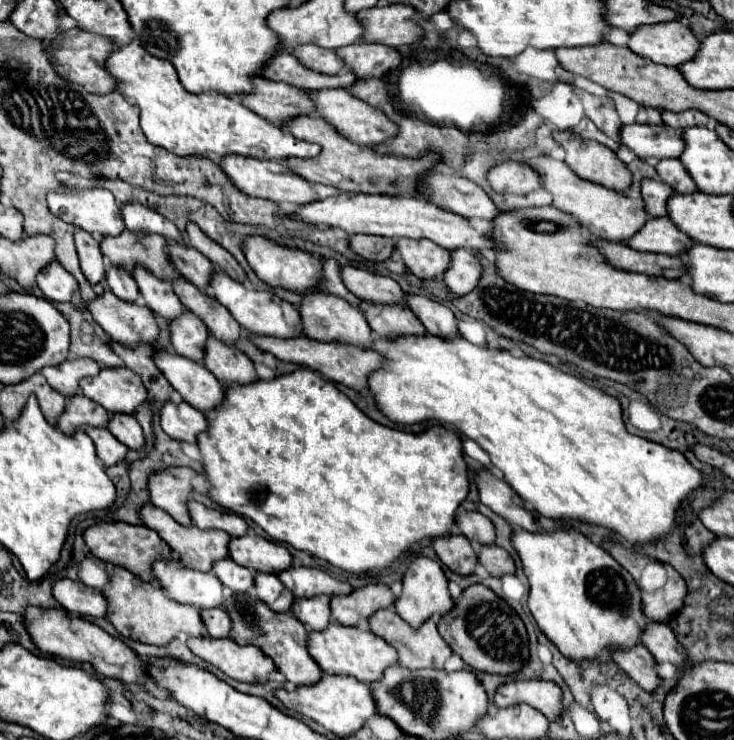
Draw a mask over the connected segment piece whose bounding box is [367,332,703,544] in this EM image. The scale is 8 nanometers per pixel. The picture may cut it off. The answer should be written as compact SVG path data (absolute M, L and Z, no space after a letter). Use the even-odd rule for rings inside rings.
M429 332L395 340L373 336L371 350L379 352L385 360L381 368L367 376L367 386L377 408L397 424L433 418L457 426L489 454L491 462L503 472L505 482L527 500L537 516L541 514L555 520L579 518L589 524L605 526L631 544L643 544L671 532L681 500L703 484L703 474L695 470L681 452L631 436L625 430L617 398L543 360L477 346L463 336L441 338Z

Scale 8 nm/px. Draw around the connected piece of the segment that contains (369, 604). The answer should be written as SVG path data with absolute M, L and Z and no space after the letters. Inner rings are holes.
M367 584L353 590L347 596L331 596L331 616L339 624L359 626L371 618L379 608L389 608L395 602L395 594L385 584Z

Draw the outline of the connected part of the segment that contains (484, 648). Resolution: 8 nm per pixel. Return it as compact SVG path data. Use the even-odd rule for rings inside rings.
M471 584L439 620L439 634L471 668L491 674L517 672L529 658L529 638L517 612L483 584Z

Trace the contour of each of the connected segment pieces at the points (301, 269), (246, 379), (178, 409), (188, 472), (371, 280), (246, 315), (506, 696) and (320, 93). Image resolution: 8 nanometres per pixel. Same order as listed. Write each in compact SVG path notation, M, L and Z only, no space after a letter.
M247 236L245 242L241 244L241 248L243 248L243 254L245 254L249 266L269 286L281 286L281 288L287 288L287 290L305 292L321 280L321 274L323 274L321 262L305 250L287 248L287 246L281 246L281 244L277 244L269 238L263 238L263 236Z
M215 336L207 338L205 344L205 368L223 384L229 386L233 382L237 384L249 384L259 380L253 362L235 346L229 346L225 342L219 342Z
M167 400L161 408L161 428L175 440L195 442L197 434L207 426L205 414L187 402Z
M169 466L169 468L157 470L147 480L151 504L165 510L177 522L191 526L189 512L185 510L185 502L193 490L191 480L195 476L197 476L195 470L179 468L179 466Z
M343 266L341 268L341 280L349 292L353 292L361 300L369 302L401 302L405 298L405 292L399 288L399 284L393 278L369 274L361 268Z
M213 270L211 276L211 294L233 314L233 318L239 322L243 330L249 334L261 334L261 336L279 336L279 338L295 338L301 336L301 318L297 314L297 308L269 292L263 290L247 290L241 282L235 282L221 270Z
M513 680L497 688L493 702L497 708L529 704L543 712L549 720L557 720L561 714L561 688L547 680Z
M345 88L317 90L317 92L309 92L309 94L315 102L315 114L325 118L333 126L337 126L337 130L341 134L345 134L345 138L351 138L353 142L371 146L371 144L379 144L379 142L391 142L399 134L399 126L393 120L389 120L383 110L377 110L377 108L369 106L367 102L349 94Z

